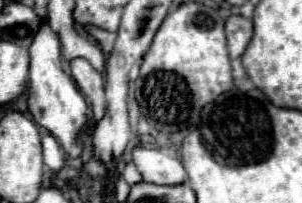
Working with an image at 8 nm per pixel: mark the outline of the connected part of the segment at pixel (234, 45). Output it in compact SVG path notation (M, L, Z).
M229 16L225 22L225 32L227 32L227 42L229 42L229 56L235 60L239 58L247 44L253 38L253 22L245 16Z

